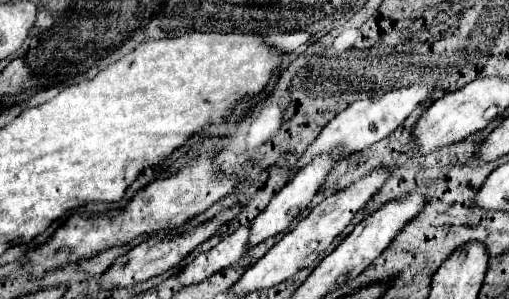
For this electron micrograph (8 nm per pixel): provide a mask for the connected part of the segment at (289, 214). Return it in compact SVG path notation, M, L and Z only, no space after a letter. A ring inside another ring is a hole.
M321 156L321 158L313 160L311 166L303 168L303 170L301 170L287 186L283 186L283 188L273 196L273 200L269 202L269 206L267 206L267 208L265 208L265 210L249 224L249 230L251 230L251 236L249 236L249 248L257 246L259 242L263 242L263 240L269 238L269 236L277 236L279 232L283 232L283 230L295 220L295 216L297 216L299 212L303 212L303 210L309 206L309 202L313 200L315 192L321 188L325 176L329 174L329 170L331 170L337 162L339 162L339 160L335 160L335 158Z

